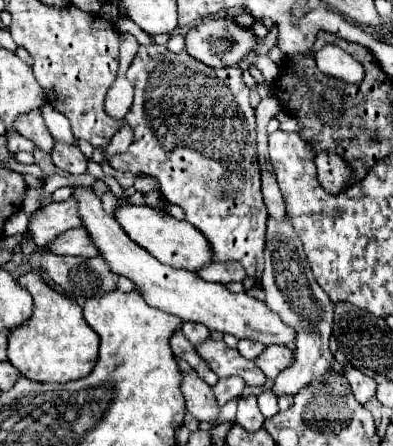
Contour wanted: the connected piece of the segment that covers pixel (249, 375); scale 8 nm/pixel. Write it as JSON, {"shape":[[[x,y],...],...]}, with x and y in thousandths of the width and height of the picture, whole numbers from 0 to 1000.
{"shape":[[[524,760],[514,778],[494,783],[555,845],[606,841],[621,850],[626,863],[672,863],[672,836],[651,823],[651,814],[621,805],[601,783],[585,783],[570,765]]]}

